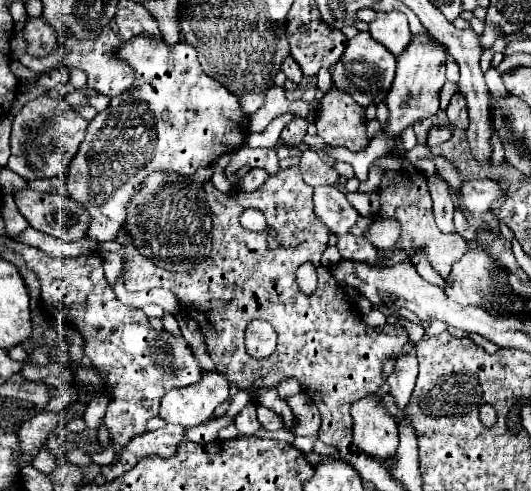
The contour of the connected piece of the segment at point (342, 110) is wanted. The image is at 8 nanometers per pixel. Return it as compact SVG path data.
M330 90L324 94L324 98L318 102L318 116L316 116L316 128L318 136L330 144L330 146L344 146L352 152L362 150L368 140L366 140L366 118L364 118L364 108L358 106L346 92L342 90Z

